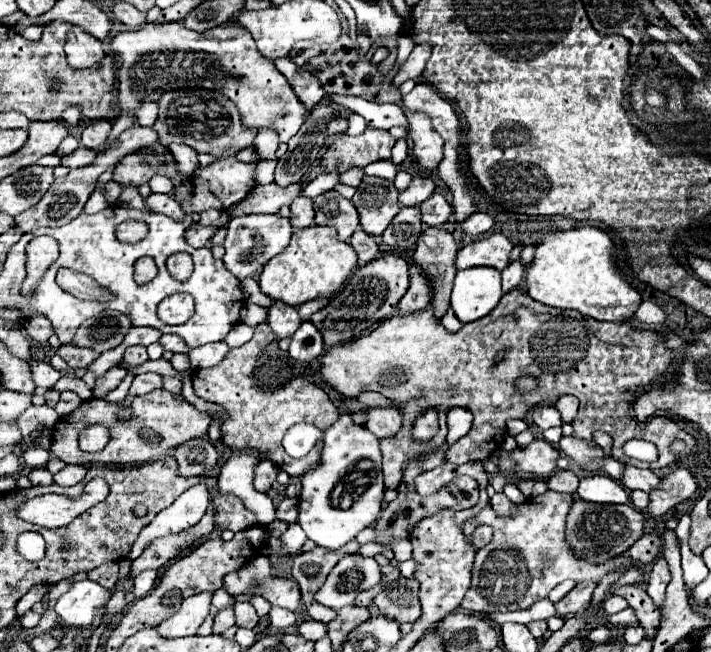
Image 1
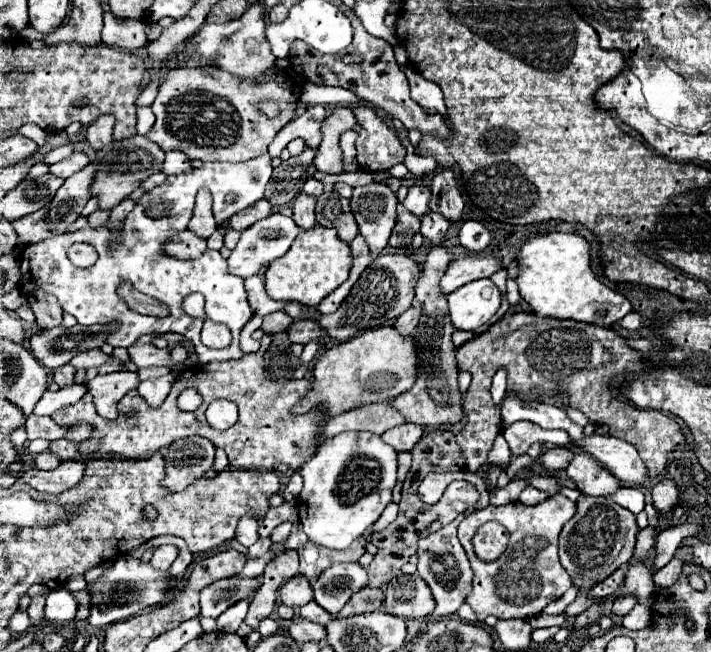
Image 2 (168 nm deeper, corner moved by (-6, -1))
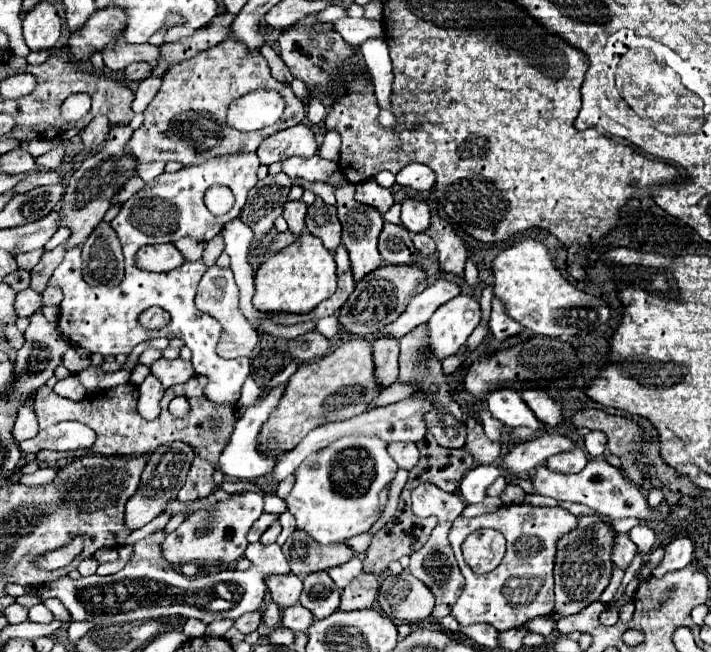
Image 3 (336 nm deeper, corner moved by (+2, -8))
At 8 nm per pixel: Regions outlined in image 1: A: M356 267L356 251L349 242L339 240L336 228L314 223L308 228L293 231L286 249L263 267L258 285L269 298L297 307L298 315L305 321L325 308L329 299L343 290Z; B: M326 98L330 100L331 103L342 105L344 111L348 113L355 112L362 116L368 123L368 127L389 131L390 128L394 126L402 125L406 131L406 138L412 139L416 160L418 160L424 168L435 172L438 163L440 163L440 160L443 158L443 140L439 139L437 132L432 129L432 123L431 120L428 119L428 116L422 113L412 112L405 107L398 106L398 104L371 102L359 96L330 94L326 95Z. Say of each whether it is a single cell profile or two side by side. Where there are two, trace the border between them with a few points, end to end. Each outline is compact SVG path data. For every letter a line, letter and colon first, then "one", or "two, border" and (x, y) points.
A: two, border (328, 299), (317, 297), (305, 301), (297, 307)
B: two, border (403, 107), (408, 122), (411, 137)

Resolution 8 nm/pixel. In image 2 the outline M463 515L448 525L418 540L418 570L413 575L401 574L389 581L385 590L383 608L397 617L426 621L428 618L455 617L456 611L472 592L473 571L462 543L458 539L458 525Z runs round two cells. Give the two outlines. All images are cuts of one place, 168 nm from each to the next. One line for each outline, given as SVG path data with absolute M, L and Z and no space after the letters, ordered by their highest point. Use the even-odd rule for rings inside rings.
M463 515L458 516L455 521L451 521L442 529L418 540L417 575L420 575L426 581L429 589L432 590L436 607L431 618L435 620L449 616L455 617L456 611L463 605L466 596L472 592L473 571L464 547L457 536L458 525L460 525L462 518Z
M417 573L396 576L386 584L384 590L383 608L390 615L424 622L435 611L436 601L432 590Z

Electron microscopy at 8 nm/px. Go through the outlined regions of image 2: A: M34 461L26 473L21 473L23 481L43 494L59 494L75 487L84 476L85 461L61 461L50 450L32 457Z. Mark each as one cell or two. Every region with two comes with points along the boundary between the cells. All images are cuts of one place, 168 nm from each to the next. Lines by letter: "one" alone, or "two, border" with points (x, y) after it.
A: two, border (61, 461), (54, 468), (50, 469), (40, 469), (31, 465)

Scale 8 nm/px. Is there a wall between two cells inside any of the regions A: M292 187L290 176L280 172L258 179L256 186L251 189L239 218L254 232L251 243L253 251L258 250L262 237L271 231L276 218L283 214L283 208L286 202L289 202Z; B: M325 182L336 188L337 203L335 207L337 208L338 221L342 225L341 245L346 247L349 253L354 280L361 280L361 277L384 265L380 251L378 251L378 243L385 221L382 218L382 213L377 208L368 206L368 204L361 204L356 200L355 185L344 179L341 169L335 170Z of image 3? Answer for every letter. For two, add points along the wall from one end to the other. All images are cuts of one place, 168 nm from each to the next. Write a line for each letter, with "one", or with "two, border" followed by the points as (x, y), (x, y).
A: one
B: one

